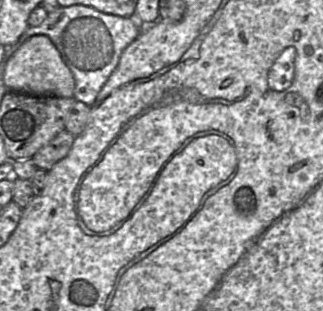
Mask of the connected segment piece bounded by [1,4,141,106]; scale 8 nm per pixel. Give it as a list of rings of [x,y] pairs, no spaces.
[[[75,4],[67,7],[59,6],[54,12],[48,13],[47,18],[39,26],[29,26],[16,43],[4,46],[4,57],[1,62],[7,62],[19,47],[35,35],[46,35],[59,51],[62,60],[70,69],[75,80],[74,98],[91,106],[112,72],[119,63],[123,50],[133,42],[141,32],[136,19],[101,12],[93,7]]]

